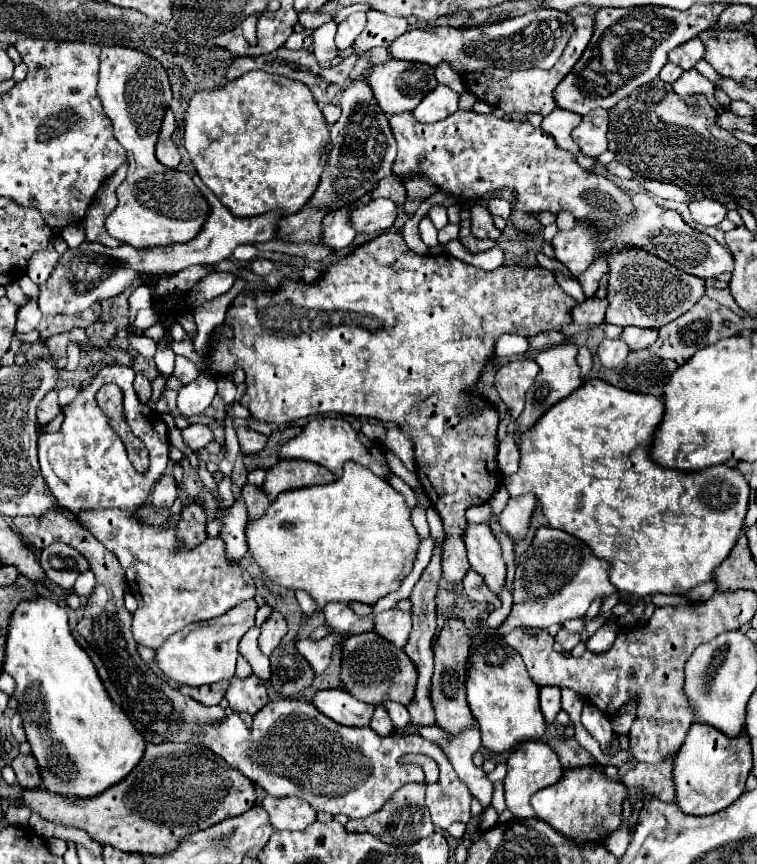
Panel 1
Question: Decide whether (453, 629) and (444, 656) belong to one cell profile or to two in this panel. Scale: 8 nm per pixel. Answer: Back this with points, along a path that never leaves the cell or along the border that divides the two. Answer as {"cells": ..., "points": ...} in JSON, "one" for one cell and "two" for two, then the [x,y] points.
{"cells":"one","points":[[450,644]]}

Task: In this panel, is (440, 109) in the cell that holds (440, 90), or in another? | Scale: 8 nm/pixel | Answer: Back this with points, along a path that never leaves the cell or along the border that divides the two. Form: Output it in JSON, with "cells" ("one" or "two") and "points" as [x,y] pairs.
{"cells":"one","points":[[440,100]]}

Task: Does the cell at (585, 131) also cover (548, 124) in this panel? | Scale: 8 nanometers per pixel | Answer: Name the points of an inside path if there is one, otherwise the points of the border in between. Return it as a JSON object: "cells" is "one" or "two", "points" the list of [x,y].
{"cells":"two","points":[[582,116],[582,121],[573,129],[572,138],[578,145],[581,153],[595,158]]}

